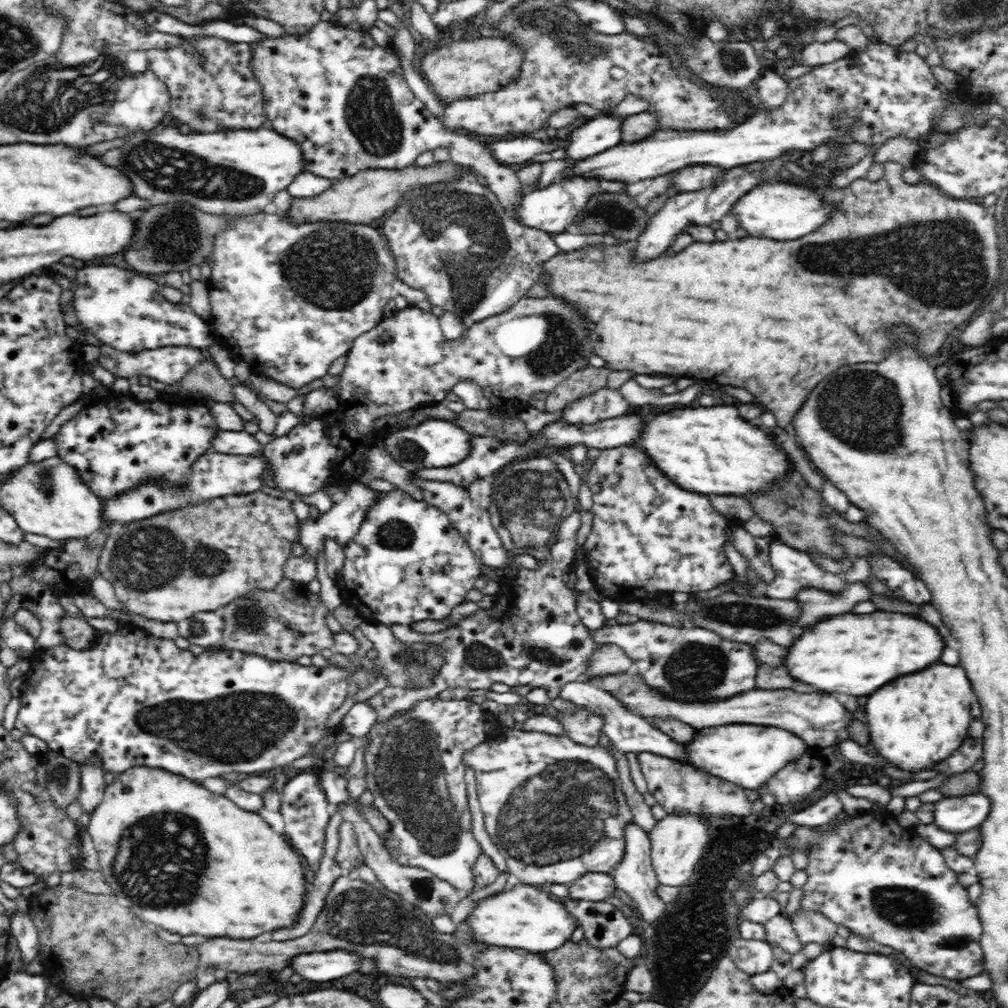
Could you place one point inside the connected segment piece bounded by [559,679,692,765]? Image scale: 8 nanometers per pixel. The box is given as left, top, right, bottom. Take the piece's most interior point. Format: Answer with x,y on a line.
629,732

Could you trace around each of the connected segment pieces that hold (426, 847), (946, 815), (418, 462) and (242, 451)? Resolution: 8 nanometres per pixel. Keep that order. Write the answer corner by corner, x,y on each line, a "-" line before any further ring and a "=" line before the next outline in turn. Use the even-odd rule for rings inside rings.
428,699
417,701
413,707
414,710
408,711
408,714
397,713
389,721
378,721
370,728
370,745
365,755
367,789
373,794
372,805
389,823
389,832
382,839
393,859
402,866
428,870
467,897
477,888
473,866
482,850
472,834
463,754
474,746
479,748
482,742
496,736
498,730
502,730
502,724
496,720
495,713
482,712
478,706
466,700
442,702
=
969,793
963,797
944,797
934,804
933,824
944,832
960,834
980,826
991,811
988,797
983,793
=
426,419
416,428
400,430
394,436
386,438
386,450
388,454
408,470
415,473
423,468
444,468
463,461
469,455
472,434
462,430
455,423
438,419
=
218,431
213,440
214,451
219,453
233,453
244,456
260,456
263,445
254,435
246,431

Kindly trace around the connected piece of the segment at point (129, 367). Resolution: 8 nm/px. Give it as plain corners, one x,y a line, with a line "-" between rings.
100,345
100,358
97,361
108,372
120,378
128,378
128,376
140,376
146,374
158,382
164,384
176,384
180,382
183,376
186,376
194,366
204,361
202,350
194,347
164,347
157,349
148,349
139,353
125,353
116,350
108,345

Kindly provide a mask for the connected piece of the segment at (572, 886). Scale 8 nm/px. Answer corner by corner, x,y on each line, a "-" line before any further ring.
587,872
578,880
566,885
568,898
600,902
610,898
616,890
614,879
608,873

